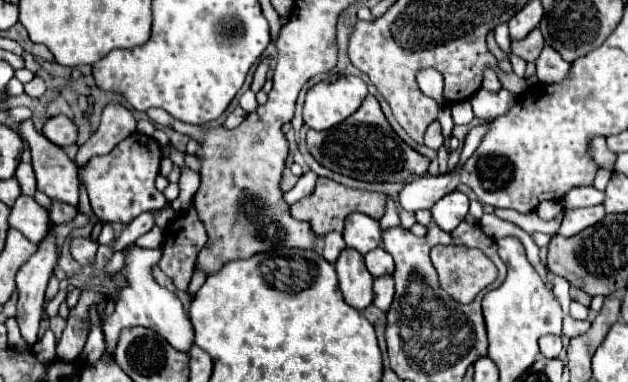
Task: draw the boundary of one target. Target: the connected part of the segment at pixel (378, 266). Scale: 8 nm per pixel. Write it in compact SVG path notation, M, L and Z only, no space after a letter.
M376 247L374 251L366 253L364 257L366 257L366 267L372 277L382 277L382 275L394 273L394 259L382 247Z

